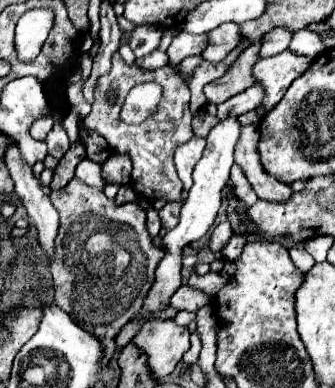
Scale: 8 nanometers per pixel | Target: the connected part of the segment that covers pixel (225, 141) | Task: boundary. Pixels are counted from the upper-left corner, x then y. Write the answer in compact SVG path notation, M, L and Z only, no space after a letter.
M228 115L226 119L218 121L218 125L212 127L210 135L206 137L206 149L202 159L196 163L192 179L194 185L188 191L188 199L182 205L182 213L180 213L180 223L166 233L166 237L162 239L164 245L164 259L160 261L158 269L156 269L156 281L152 285L152 291L148 295L148 299L144 301L142 311L160 311L162 301L170 299L172 293L180 287L180 269L182 269L182 247L190 245L192 241L200 239L206 235L206 231L212 227L214 217L220 209L220 191L224 189L228 177L230 177L230 167L234 163L234 147L240 139L240 121L236 115Z

